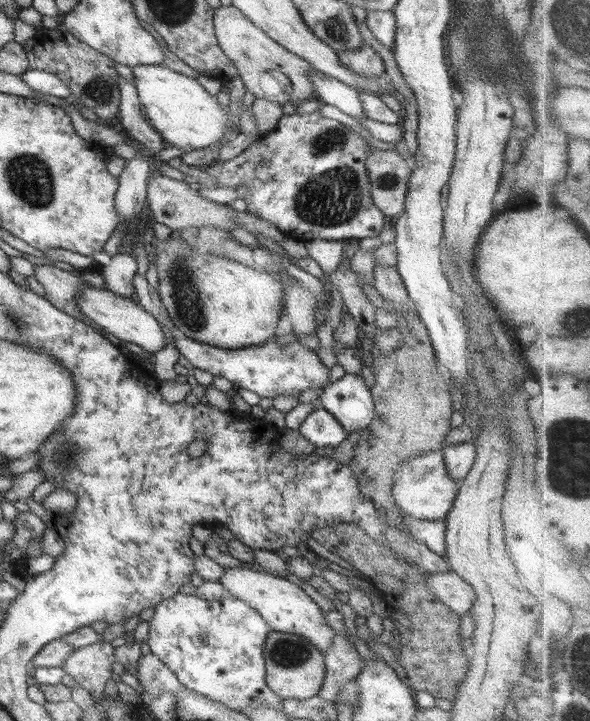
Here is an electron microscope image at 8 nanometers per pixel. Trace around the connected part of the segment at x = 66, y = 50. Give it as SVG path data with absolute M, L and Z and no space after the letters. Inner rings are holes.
M40 30L36 36L24 42L23 49L27 54L30 68L58 75L58 78L70 87L70 94L80 98L80 102L93 110L102 121L118 114L119 74L114 69L114 61L108 55L84 44L70 32L64 32L64 38L56 40L56 38L52 38L52 30L50 30L50 34L47 30Z

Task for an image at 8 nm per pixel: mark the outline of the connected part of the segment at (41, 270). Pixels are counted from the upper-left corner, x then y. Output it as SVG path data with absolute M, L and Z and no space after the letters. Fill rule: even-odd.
M34 264L34 275L46 290L44 298L52 305L76 320L95 326L83 317L77 304L79 293L89 286L78 272L66 271L54 265Z

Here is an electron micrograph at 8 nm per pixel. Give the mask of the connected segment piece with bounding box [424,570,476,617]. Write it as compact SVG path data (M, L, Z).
M452 570L426 574L424 584L452 612L462 617L468 613L476 600L476 593L472 585Z

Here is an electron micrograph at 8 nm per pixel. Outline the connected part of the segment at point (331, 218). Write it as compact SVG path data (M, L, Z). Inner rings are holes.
M317 110L282 116L274 130L263 134L239 156L229 162L214 162L200 170L216 177L220 188L251 186L253 192L244 198L247 211L274 224L286 234L288 240L347 242L378 237L386 224L386 216L374 205L371 196L371 183L365 164L370 152L371 146L362 136L352 132L342 122L324 117Z

